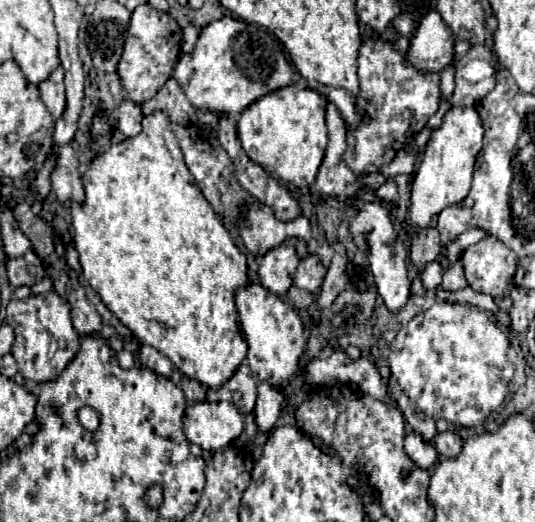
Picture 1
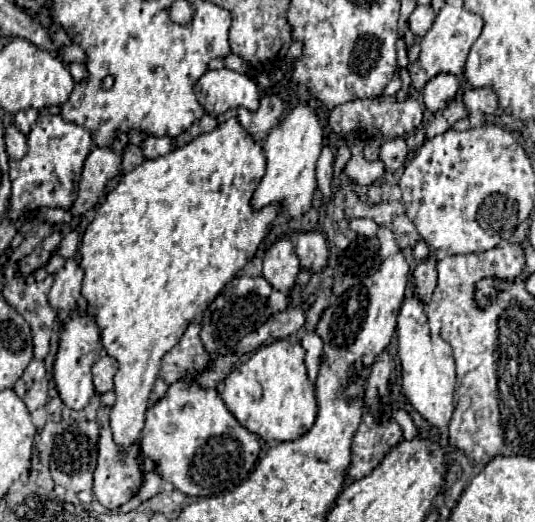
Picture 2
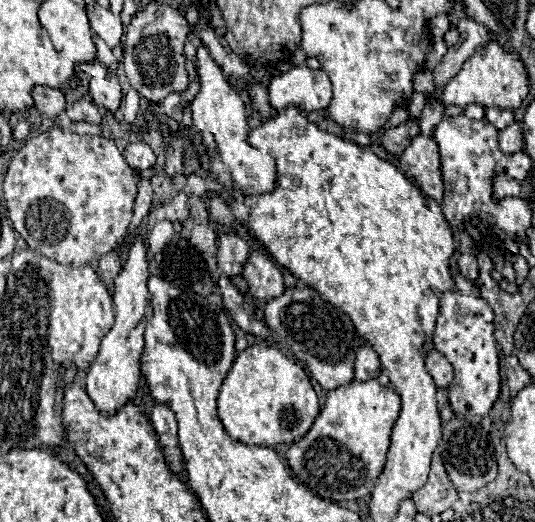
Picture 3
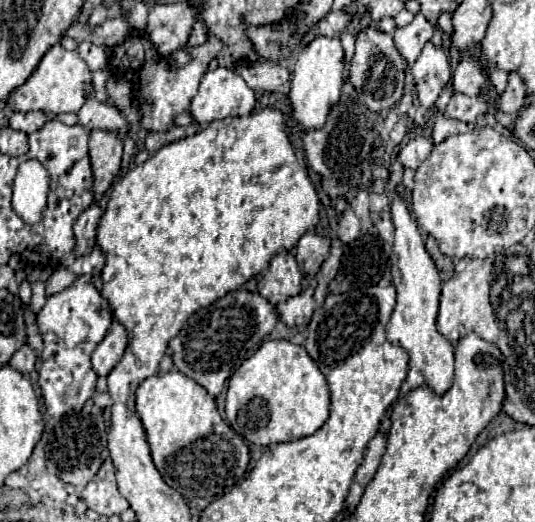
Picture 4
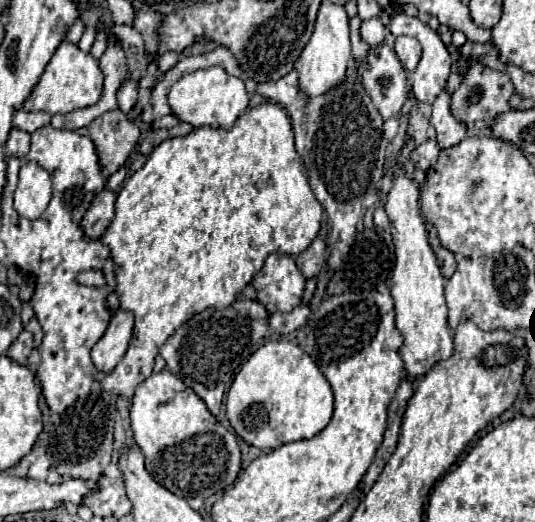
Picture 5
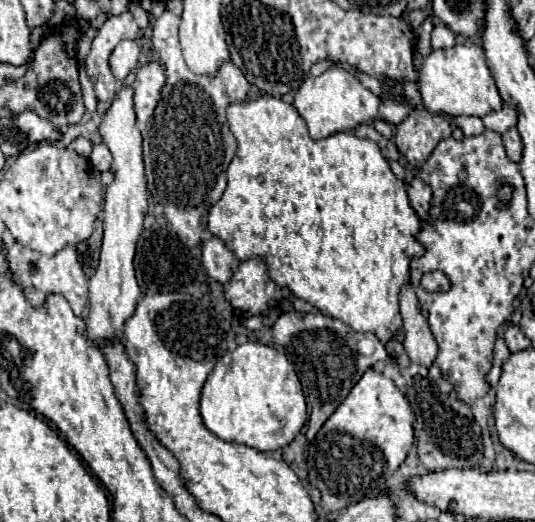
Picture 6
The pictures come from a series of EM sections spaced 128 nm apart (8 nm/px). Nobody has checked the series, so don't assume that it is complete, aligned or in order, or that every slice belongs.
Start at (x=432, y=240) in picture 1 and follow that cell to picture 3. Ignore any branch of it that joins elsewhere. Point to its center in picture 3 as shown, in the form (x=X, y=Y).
(x=109, y=267)

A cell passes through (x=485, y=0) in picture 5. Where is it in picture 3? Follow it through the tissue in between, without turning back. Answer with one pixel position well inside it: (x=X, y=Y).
(x=72, y=35)

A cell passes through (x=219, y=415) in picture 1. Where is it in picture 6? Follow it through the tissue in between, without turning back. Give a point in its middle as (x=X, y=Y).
(x=337, y=102)

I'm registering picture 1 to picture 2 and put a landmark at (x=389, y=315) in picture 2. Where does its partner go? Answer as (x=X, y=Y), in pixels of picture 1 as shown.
(x=396, y=225)

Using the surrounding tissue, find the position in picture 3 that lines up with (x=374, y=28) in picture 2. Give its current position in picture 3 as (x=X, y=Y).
(x=151, y=24)

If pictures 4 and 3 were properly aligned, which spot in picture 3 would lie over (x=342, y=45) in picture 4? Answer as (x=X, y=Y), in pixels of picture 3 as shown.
(x=183, y=41)

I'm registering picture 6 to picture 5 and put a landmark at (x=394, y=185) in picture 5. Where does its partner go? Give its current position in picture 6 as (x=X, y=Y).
(x=140, y=185)

